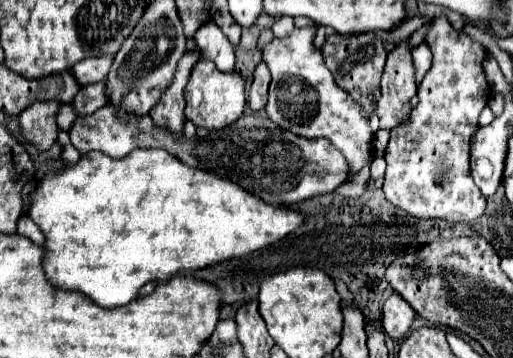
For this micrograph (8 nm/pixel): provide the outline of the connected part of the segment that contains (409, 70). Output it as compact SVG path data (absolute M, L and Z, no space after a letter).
M406 37L388 53L382 75L382 93L378 99L380 129L394 129L408 119L408 101L412 95L416 95L416 75L410 43Z

